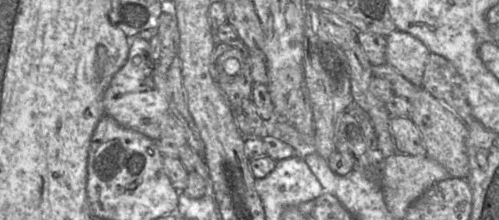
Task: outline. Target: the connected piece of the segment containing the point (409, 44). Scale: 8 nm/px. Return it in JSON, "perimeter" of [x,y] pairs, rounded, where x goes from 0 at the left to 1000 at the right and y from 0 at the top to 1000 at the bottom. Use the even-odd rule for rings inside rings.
{"perimeter":[[[800,136],[774,164],[774,286],[832,391],[844,391],[862,250],[856,214],[830,164]]]}

